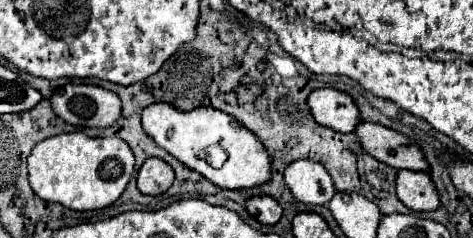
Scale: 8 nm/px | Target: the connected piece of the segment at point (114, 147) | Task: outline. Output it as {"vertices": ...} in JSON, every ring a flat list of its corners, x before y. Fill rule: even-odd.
{"vertices":[[67,132,39,142,29,154,29,182,45,202,57,202,71,210,97,210,113,204,133,176,135,158,121,138,89,138,83,132]]}

